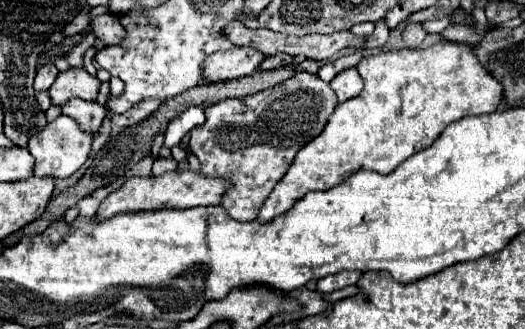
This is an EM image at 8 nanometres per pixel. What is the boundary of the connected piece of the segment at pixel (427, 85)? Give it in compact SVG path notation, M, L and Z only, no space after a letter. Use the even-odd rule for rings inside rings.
M439 42L425 50L395 50L363 58L357 70L365 82L363 92L339 104L323 132L297 152L287 174L263 202L257 222L289 212L307 192L333 188L357 170L391 174L409 156L429 148L451 122L501 106L501 84L479 64L469 44Z

